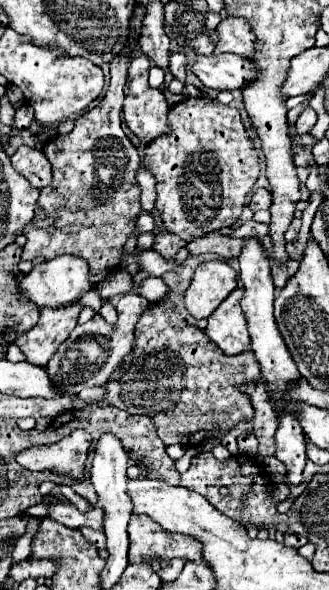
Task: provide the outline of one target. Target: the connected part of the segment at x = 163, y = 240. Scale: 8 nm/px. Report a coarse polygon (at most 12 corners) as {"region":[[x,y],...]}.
{"region":[[159,212],[155,216],[155,250],[167,260],[187,244],[169,232],[161,232]]}

